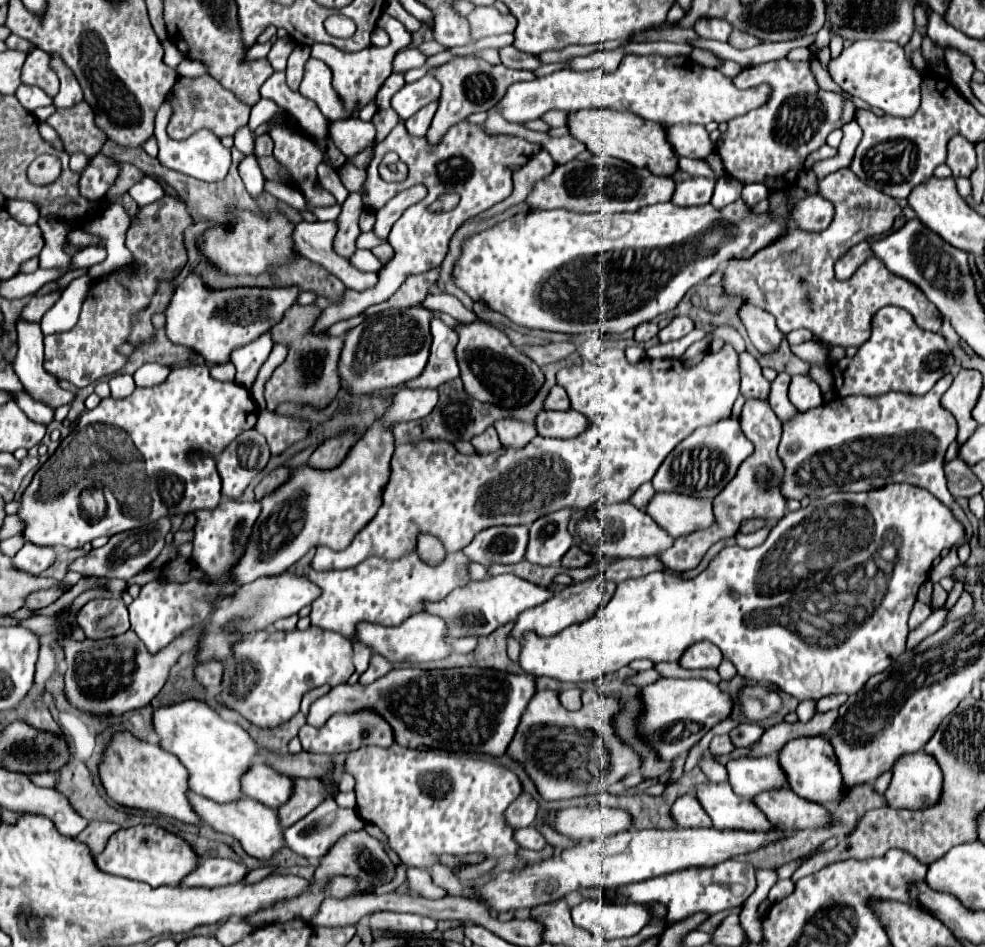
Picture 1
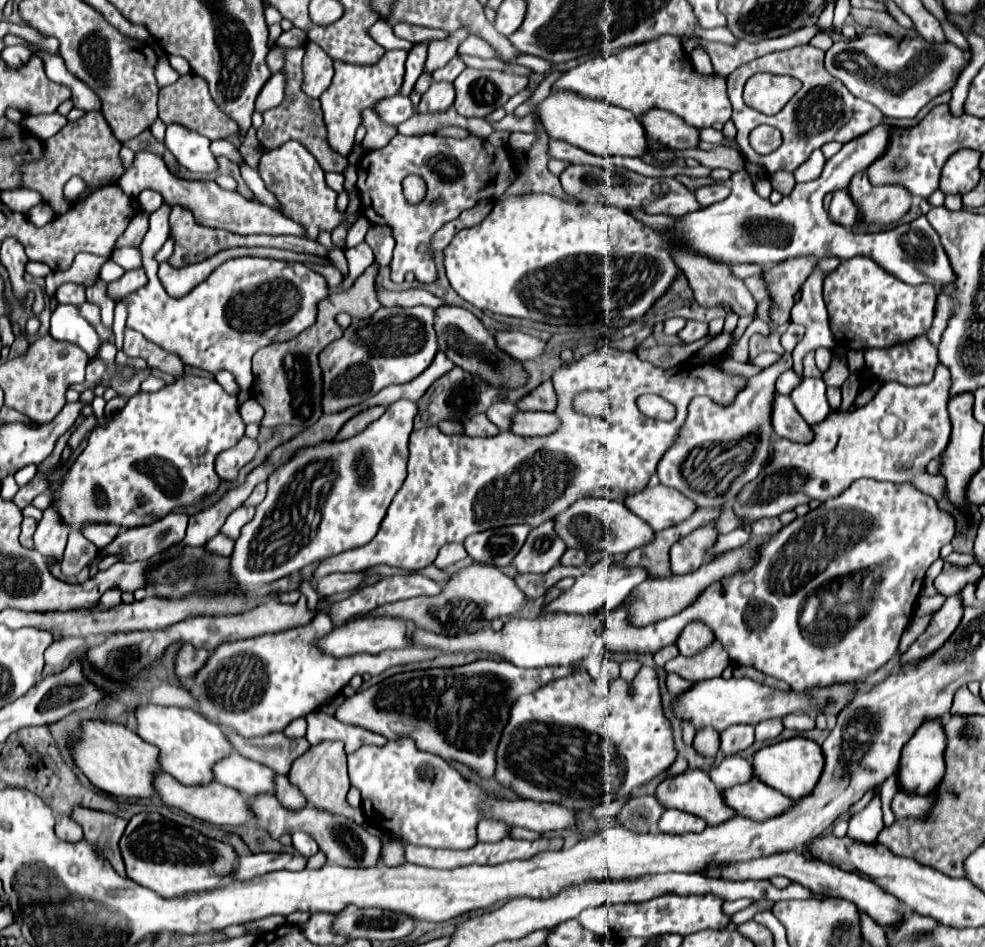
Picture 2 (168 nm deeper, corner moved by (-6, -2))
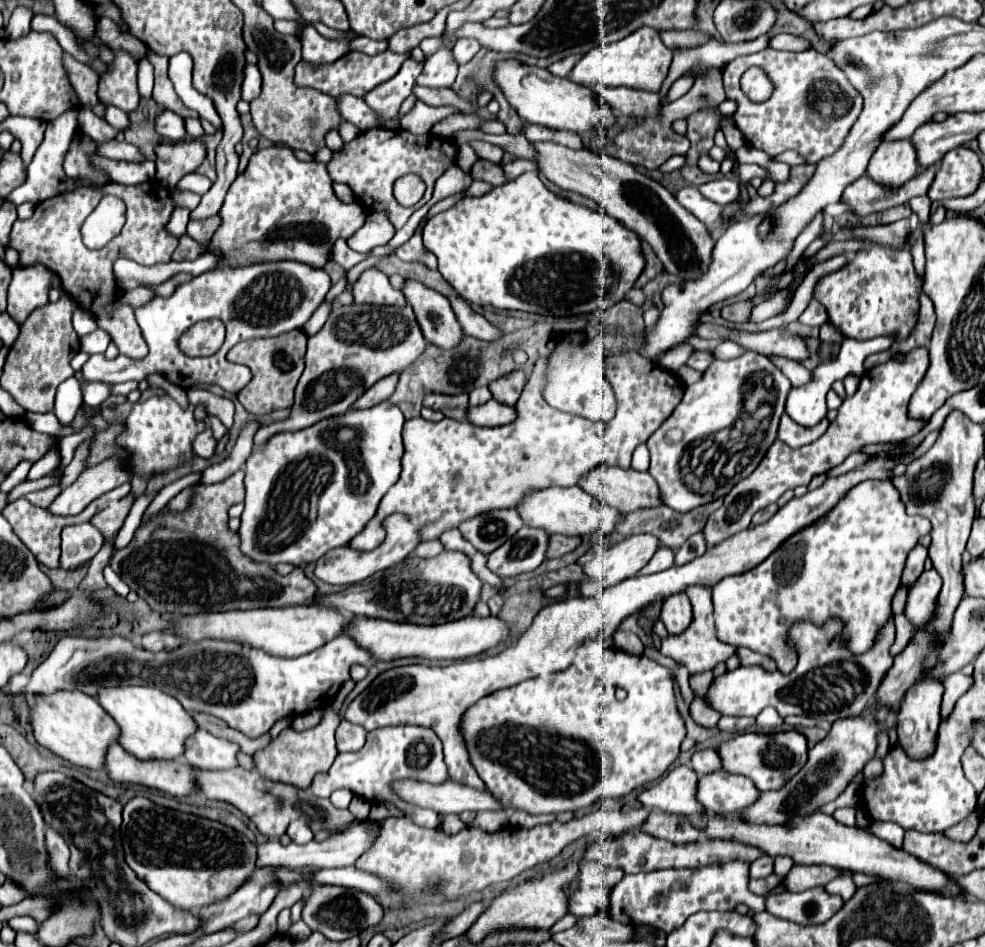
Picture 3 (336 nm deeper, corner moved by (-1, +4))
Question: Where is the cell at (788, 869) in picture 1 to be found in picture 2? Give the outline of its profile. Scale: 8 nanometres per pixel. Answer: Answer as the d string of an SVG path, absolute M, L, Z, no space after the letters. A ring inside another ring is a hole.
M879 786L873 788L875 796L871 798L871 802L857 812L855 816L851 816L849 820L849 836L863 840L863 842L875 842L879 832L883 830L883 812L881 812L881 800L879 800Z

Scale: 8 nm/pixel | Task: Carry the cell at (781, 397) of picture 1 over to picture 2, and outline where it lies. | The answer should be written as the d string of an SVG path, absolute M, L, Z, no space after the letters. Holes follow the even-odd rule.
M825 256L825 260L817 260L817 266L815 266L815 270L811 272L811 276L807 278L807 282L803 284L803 290L801 290L801 302L797 302L793 308L791 308L791 322L795 322L795 324L803 324L805 328L807 328L807 334L803 336L803 340L795 346L795 350L793 350L793 370L795 372L803 372L803 356L807 354L807 352L811 352L811 350L817 350L817 348L835 348L837 346L837 342L835 342L835 338L833 338L833 334L831 334L831 330L829 330L829 320L827 320L827 308L823 299L823 278L831 272L831 270L835 270L837 266L841 264L841 260L839 258L833 258L833 256Z

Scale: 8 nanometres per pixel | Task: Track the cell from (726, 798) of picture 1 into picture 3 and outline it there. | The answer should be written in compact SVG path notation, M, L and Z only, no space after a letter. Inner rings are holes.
M676 766L668 776L658 780L652 788L638 794L638 800L648 810L662 810L680 816L700 816L704 806L696 802L698 774L690 766Z

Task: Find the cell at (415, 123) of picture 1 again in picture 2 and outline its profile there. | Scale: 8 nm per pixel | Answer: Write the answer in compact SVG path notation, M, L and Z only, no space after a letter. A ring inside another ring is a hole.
M431 82L429 90L421 96L419 112L441 112L447 110L455 100L455 88L451 82Z

